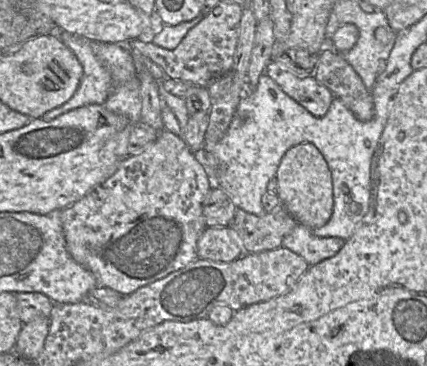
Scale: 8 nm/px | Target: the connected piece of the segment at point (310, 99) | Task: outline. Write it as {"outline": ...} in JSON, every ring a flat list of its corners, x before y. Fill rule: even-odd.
{"outline":[[274,60,267,65,265,74,315,117,323,117,334,99,333,93,313,76,300,78,280,67]]}

